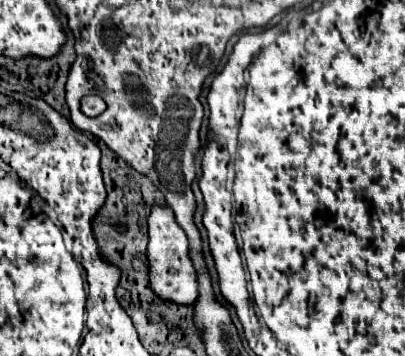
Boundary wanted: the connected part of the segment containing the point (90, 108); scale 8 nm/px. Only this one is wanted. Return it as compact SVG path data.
M88 95L80 101L80 111L86 115L86 117L98 117L100 113L104 113L106 109L106 103L102 97L96 97L96 95Z

